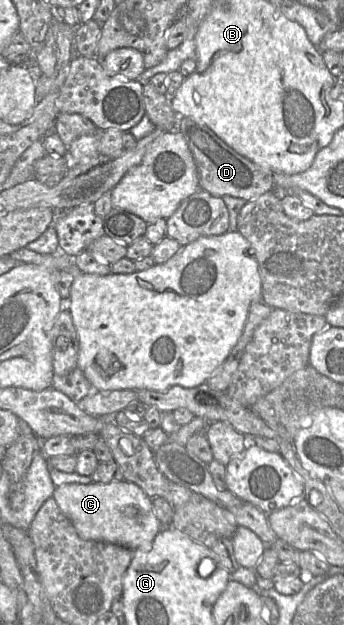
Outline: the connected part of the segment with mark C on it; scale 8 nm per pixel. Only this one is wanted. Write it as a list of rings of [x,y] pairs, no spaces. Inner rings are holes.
[[[126,480],[110,483],[67,483],[56,487],[53,497],[83,540],[149,551],[153,540],[162,529],[154,511],[152,498],[138,485]]]

